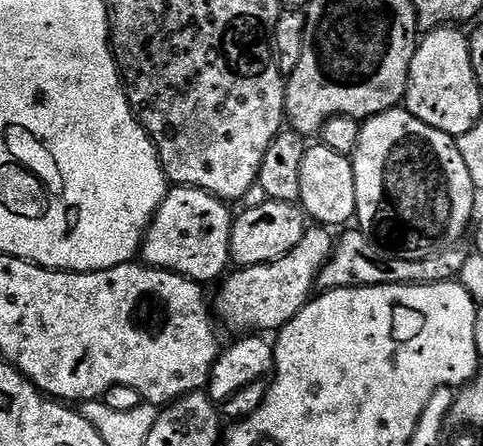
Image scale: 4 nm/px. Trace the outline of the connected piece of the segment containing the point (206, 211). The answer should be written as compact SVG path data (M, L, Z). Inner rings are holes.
M173 186L144 234L143 262L149 267L184 275L201 285L215 284L229 270L232 258L230 233L234 215L228 212L228 207L225 200L216 198L209 191Z

